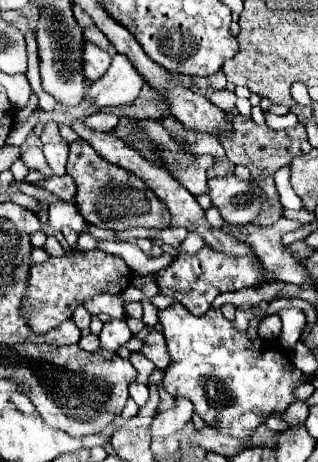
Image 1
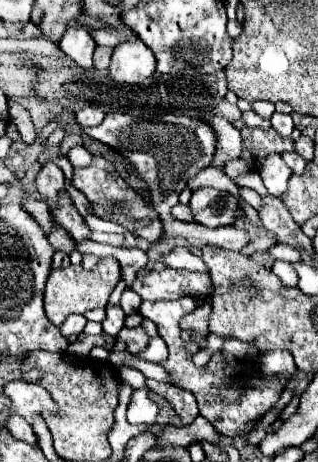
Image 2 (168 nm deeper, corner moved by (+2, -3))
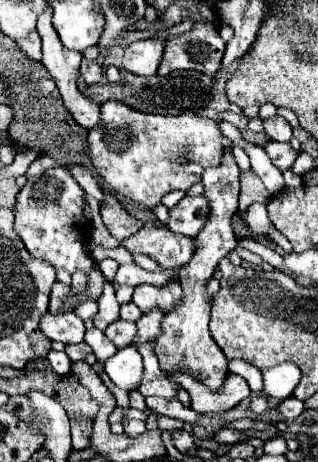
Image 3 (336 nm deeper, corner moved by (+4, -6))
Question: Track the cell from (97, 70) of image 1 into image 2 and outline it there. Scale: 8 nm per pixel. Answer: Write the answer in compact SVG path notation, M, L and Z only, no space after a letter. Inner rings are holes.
M69 27L59 43L61 51L71 57L79 67L83 69L93 69L93 51L95 51L95 41L91 33L85 27Z

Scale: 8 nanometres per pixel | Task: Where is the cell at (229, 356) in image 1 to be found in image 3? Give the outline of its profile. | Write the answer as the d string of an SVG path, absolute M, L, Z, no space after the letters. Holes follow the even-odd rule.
M173 282L165 288L153 288L153 286L137 286L135 294L133 294L133 302L137 304L137 308L147 314L149 310L157 308L161 312L173 310L183 298L183 290L179 286L179 282Z

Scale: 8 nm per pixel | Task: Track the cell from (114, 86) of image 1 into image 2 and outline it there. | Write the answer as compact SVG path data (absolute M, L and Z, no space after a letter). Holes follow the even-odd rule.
M133 39L115 47L109 65L109 75L117 83L135 85L151 77L153 73L155 73L155 55L141 39Z

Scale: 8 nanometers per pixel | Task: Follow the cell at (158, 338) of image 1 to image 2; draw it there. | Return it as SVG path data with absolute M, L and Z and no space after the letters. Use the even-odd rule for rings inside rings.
M123 327L123 329L119 331L117 337L119 337L121 341L125 341L125 345L127 345L127 349L129 349L131 353L139 353L139 351L143 351L143 349L147 347L147 343L149 343L149 337L145 335L143 327L135 327L135 329L127 329L127 327Z

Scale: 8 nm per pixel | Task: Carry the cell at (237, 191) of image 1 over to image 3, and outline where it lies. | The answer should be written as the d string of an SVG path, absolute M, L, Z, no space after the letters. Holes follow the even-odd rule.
M185 196L175 208L171 208L169 228L183 236L197 236L201 226L209 220L209 200L201 196Z

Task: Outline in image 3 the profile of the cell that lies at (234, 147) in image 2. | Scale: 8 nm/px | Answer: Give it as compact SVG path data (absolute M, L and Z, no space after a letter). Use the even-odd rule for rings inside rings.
M231 146L225 148L225 154L223 154L223 160L219 166L215 168L205 168L203 172L203 184L205 184L205 196L207 200L211 202L211 214L209 214L209 222L205 224L205 228L199 232L197 236L197 242L199 242L199 248L195 250L193 258L179 270L179 282L181 282L181 288L183 288L183 300L181 300L181 306L177 306L177 310L171 310L165 314L163 318L163 336L155 340L155 354L159 358L159 364L161 364L161 370L175 370L179 366L187 366L189 372L195 376L195 378L201 378L201 382L205 386L209 386L211 390L219 390L225 376L227 376L227 358L225 354L221 354L221 348L213 342L211 334L209 334L209 314L211 314L211 300L207 298L207 292L205 292L205 284L209 278L213 278L213 272L219 264L221 258L225 258L231 250L235 250L237 246L237 238L233 234L233 228L231 228L231 218L233 214L237 212L237 196L239 196L239 166L235 162L235 156L231 152Z

